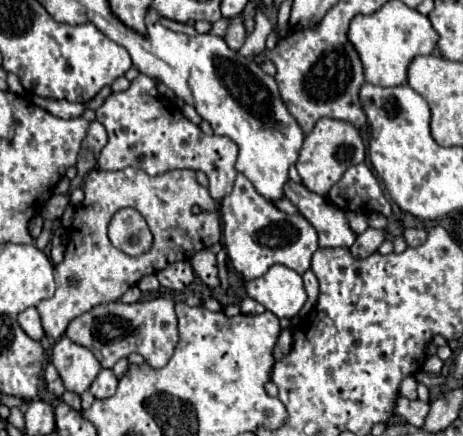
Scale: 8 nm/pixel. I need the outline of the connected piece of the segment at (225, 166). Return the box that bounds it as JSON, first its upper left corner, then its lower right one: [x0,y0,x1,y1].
[96,74,238,200]

